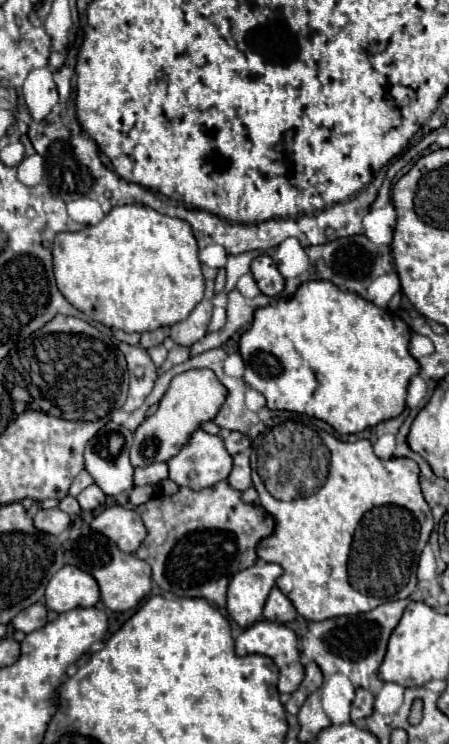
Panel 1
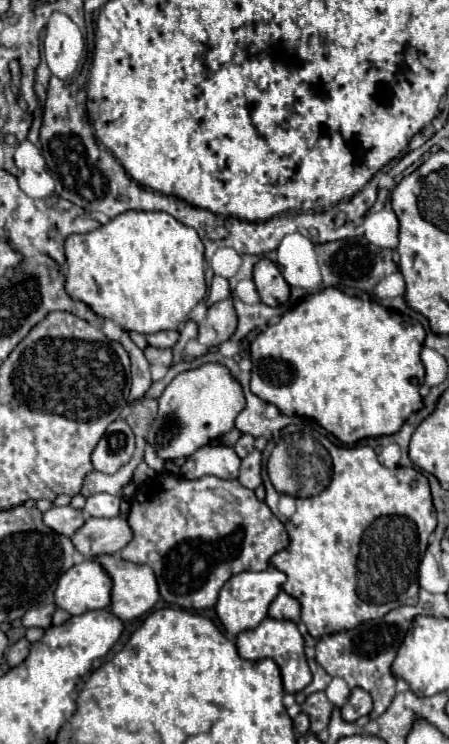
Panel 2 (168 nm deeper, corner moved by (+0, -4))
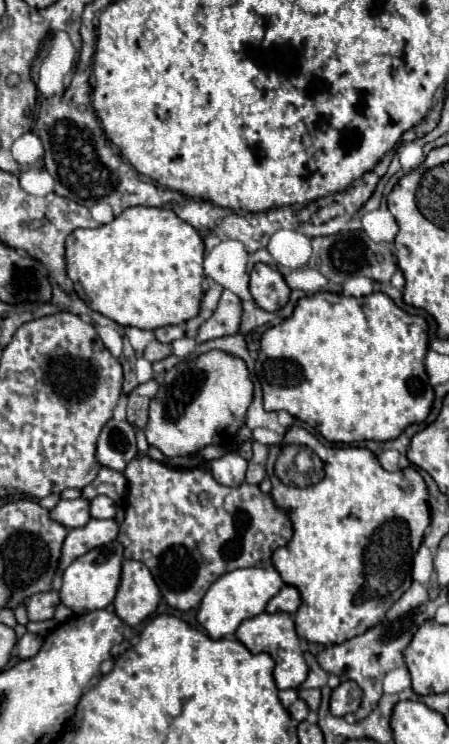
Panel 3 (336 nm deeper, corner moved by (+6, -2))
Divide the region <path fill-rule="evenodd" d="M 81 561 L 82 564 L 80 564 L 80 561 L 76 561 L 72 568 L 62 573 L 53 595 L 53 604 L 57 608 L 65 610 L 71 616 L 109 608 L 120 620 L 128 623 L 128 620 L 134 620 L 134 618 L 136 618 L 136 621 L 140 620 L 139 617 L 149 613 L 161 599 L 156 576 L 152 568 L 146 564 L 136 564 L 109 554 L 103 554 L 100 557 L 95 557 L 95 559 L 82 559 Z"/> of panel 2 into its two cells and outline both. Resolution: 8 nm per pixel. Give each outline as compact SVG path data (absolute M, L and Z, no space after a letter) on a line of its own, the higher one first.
M103 554L95 559L104 567L111 578L111 601L108 608L123 622L128 623L128 620L134 620L134 618L136 621L140 620L139 617L149 613L161 599L156 576L150 566L136 564L109 554Z
M82 559L62 573L53 604L71 616L107 609L111 601L111 578L96 559Z

